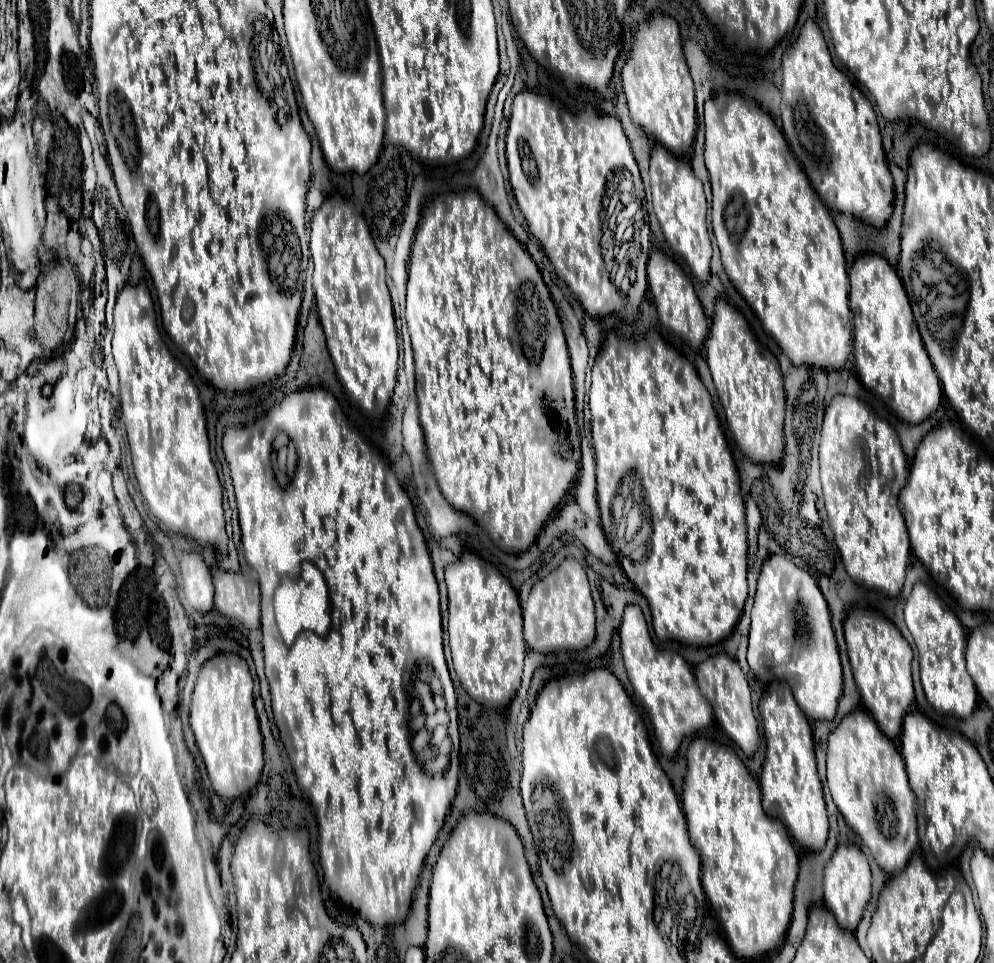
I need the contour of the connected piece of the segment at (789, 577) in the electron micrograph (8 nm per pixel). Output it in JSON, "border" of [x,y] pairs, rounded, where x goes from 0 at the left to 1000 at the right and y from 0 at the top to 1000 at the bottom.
{"border":[[[778,575],[770,582],[764,602],[760,627],[756,633],[754,654],[754,694],[762,704],[772,700],[772,692],[782,704],[794,706],[804,735],[816,748],[838,748],[842,727],[848,714],[844,675],[836,652],[834,629],[820,604],[810,592],[802,590],[794,579]]]}

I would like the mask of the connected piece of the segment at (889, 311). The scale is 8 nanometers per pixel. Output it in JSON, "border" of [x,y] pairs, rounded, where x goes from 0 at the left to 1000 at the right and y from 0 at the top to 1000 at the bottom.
{"border":[[[884,264],[864,265],[854,278],[854,314],[858,324],[858,363],[860,363],[860,384],[870,403],[878,405],[906,436],[914,440],[927,440],[935,434],[947,420],[947,399],[941,382],[929,361],[927,349],[921,335],[916,316],[908,303],[908,295],[900,278]]]}

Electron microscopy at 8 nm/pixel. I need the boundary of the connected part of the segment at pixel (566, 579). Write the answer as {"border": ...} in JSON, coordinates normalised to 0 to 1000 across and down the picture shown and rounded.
{"border":[[[568,579],[560,592],[534,611],[526,633],[526,644],[528,667],[538,677],[552,679],[560,675],[585,675],[593,671],[599,665],[599,633],[589,590],[578,579]]]}

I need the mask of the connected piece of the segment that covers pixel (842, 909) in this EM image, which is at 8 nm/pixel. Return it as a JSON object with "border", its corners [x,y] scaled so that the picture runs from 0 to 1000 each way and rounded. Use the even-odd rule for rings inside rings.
{"border":[[[846,876],[846,879],[842,879],[842,883],[834,891],[834,895],[830,897],[828,908],[830,908],[830,912],[828,912],[830,941],[840,949],[846,964],[860,966],[868,951],[868,945],[876,933],[876,903],[874,903],[874,895],[872,895],[870,887],[866,885],[866,881],[862,876]]]}

